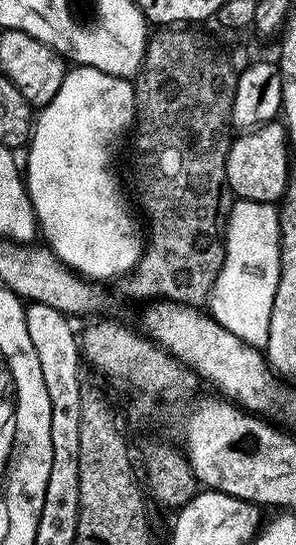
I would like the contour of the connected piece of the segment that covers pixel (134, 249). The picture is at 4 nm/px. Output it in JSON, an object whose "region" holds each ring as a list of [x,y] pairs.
{"region":[[[83,66],[73,67],[71,70],[65,71],[62,87],[58,90],[58,94],[54,94],[54,98],[46,105],[39,109],[38,115],[34,120],[32,129],[32,138],[27,145],[28,152],[28,168],[26,164],[26,183],[28,185],[28,197],[34,206],[34,214],[36,215],[36,223],[38,225],[39,235],[44,236],[43,243],[51,248],[54,255],[64,263],[65,266],[71,268],[74,272],[79,272],[81,276],[93,281],[104,282],[100,280],[112,280],[115,276],[121,278],[127,277],[140,261],[141,254],[144,253],[145,237],[142,235],[142,224],[138,219],[137,213],[128,209],[128,204],[124,201],[124,192],[120,189],[120,180],[116,177],[116,172],[112,169],[112,159],[116,156],[116,151],[120,148],[120,143],[129,135],[130,129],[133,127],[136,118],[136,90],[131,79],[123,76],[115,76],[114,74],[106,74],[97,68],[85,68]]]}

